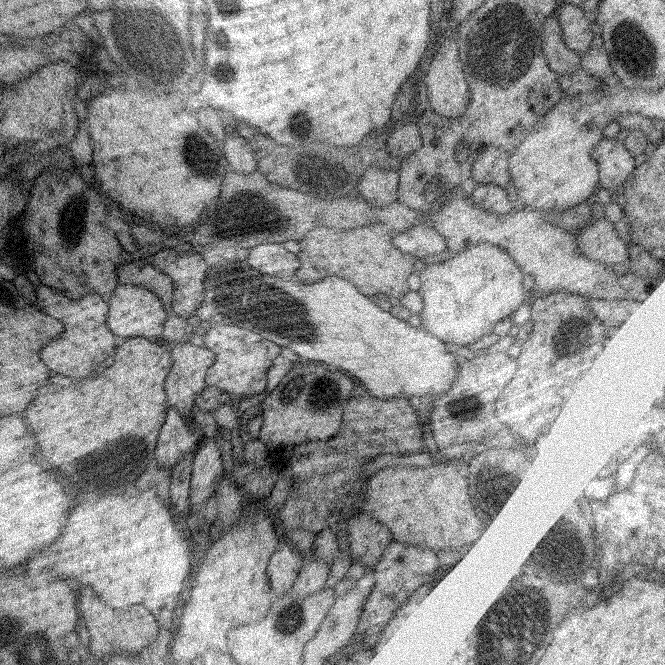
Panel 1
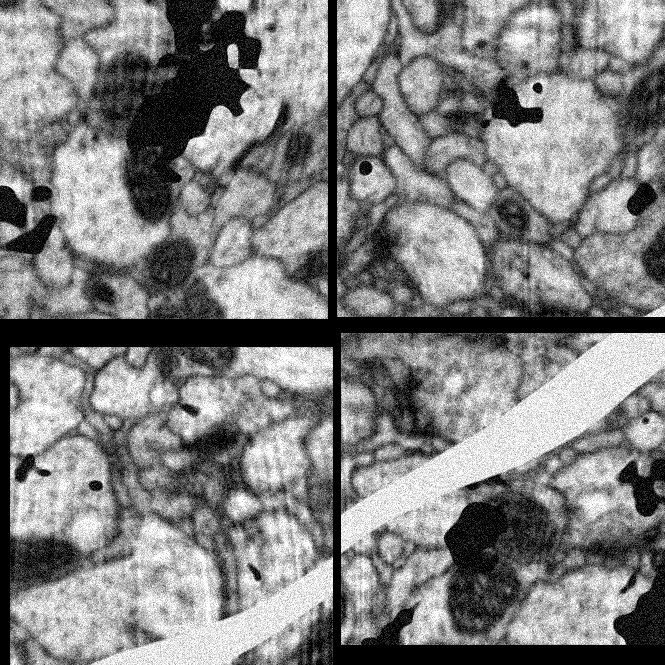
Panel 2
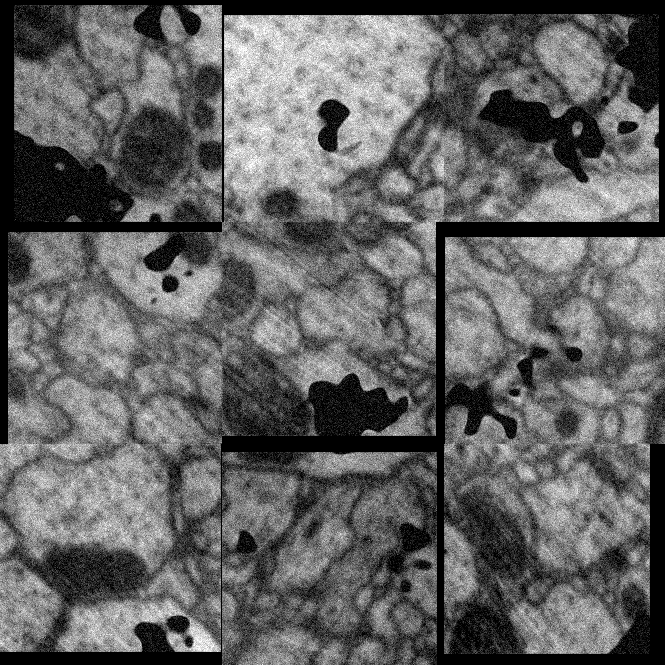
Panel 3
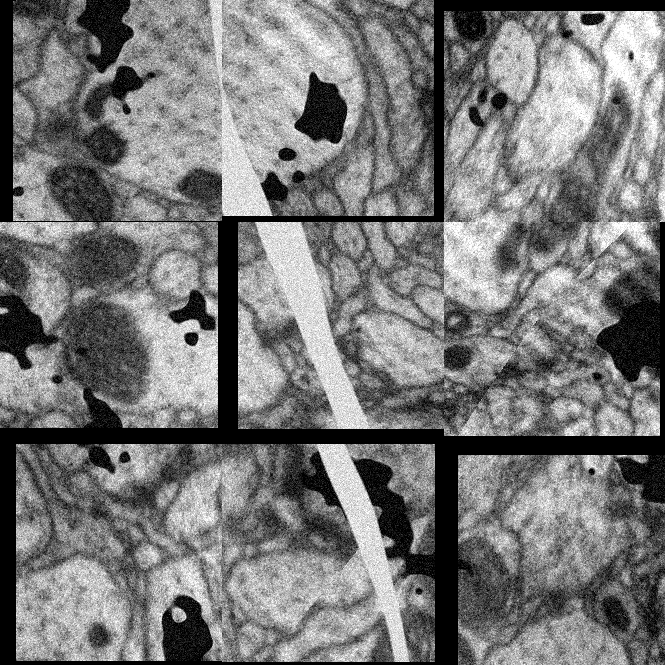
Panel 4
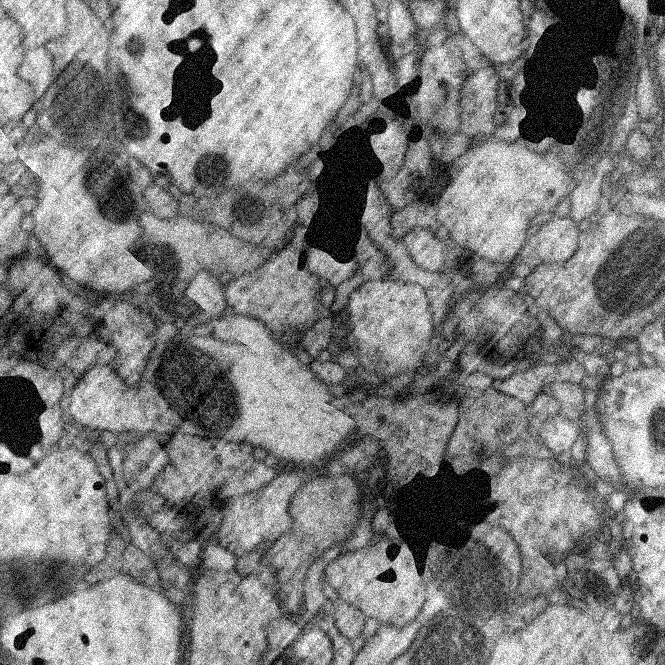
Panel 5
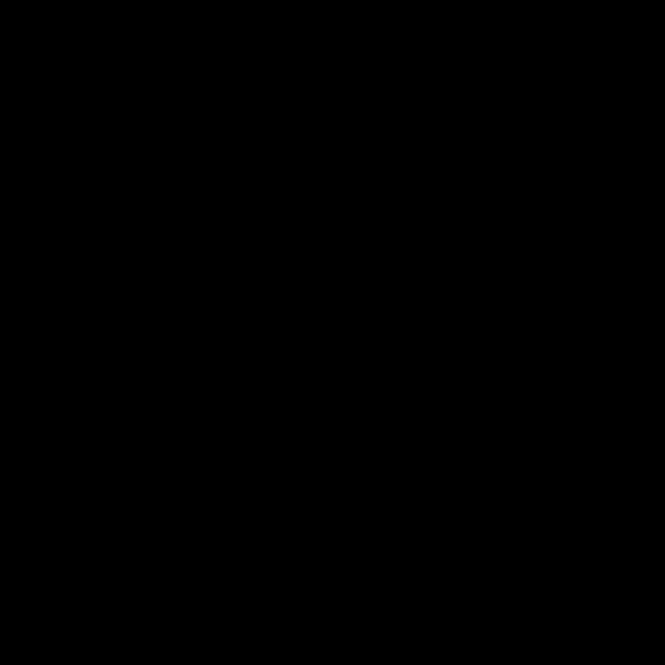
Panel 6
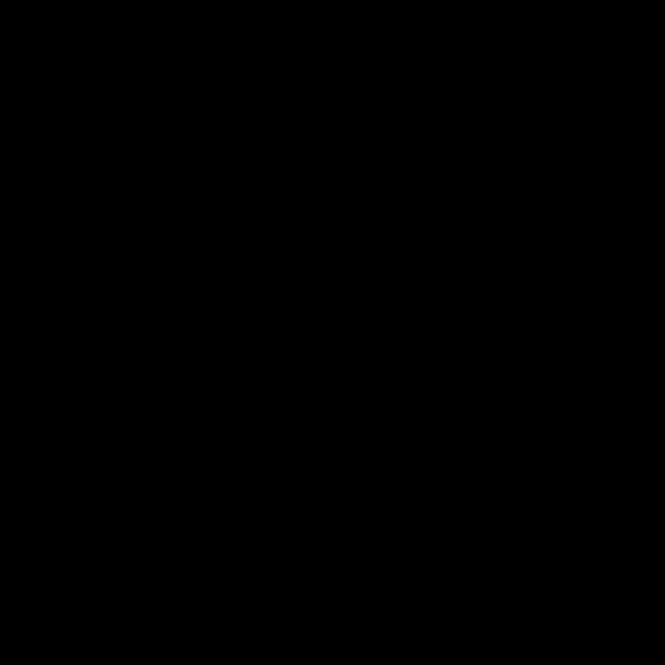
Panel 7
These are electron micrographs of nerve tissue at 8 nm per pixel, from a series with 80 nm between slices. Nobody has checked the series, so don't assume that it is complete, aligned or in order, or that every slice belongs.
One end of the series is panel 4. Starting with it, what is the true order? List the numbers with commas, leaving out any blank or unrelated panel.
4, 2, 5, 3, 1

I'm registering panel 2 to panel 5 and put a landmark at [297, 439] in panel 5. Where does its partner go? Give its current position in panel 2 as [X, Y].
[308, 380]

